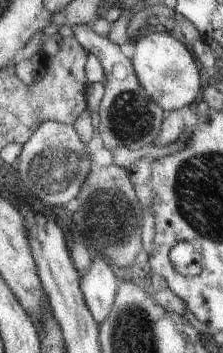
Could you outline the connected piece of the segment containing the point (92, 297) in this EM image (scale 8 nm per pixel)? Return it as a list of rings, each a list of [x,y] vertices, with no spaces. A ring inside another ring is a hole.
[[[106,257],[93,258],[88,269],[83,271],[80,287],[94,319],[99,323],[110,313],[119,282],[114,274],[113,264]]]

